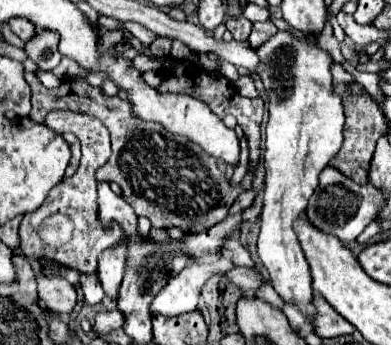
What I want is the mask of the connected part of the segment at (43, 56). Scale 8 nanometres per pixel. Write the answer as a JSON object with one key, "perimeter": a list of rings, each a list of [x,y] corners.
{"perimeter":[[[38,30],[36,38],[24,46],[30,60],[34,60],[42,70],[54,70],[60,64],[60,52],[58,52],[58,38],[56,34],[48,30]]]}

